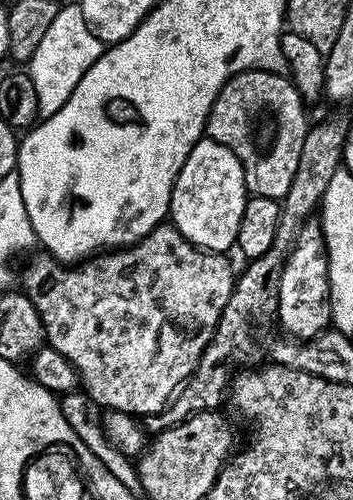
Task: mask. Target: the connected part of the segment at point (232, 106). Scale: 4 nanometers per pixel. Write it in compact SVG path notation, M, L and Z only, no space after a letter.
M245 71L233 75L220 89L206 122L205 134L232 149L244 169L244 181L251 196L281 201L292 189L300 149L304 141L307 104L285 74L272 71Z

